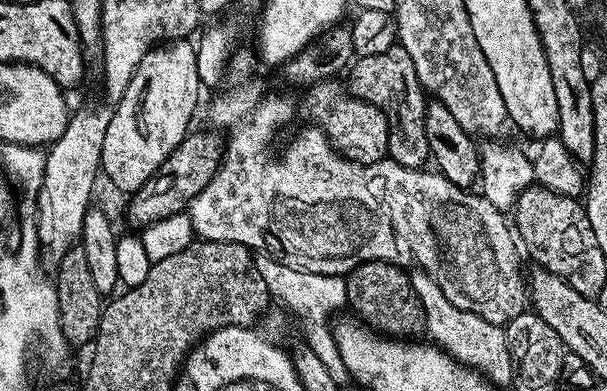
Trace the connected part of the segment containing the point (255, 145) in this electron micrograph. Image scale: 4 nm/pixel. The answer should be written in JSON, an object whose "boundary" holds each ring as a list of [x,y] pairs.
{"boundary":[[[238,87],[238,90],[236,90],[235,93],[228,94],[227,97],[223,99],[222,106],[219,107],[218,113],[222,117],[238,117],[241,115],[241,113],[251,113],[251,117],[248,118],[247,121],[244,122],[243,125],[240,126],[239,129],[236,130],[235,133],[231,135],[231,137],[228,137],[228,140],[225,142],[226,156],[223,157],[222,159],[222,166],[220,166],[219,169],[216,171],[216,175],[210,180],[208,185],[204,187],[202,191],[200,191],[200,195],[196,195],[195,197],[193,197],[193,199],[190,201],[188,206],[188,216],[189,216],[190,222],[192,223],[192,227],[194,228],[195,234],[197,234],[197,236],[201,238],[201,240],[227,241],[228,243],[236,243],[237,245],[245,245],[246,248],[251,251],[261,251],[261,252],[270,254],[271,256],[275,258],[275,260],[282,261],[283,263],[287,264],[288,267],[302,269],[304,272],[324,273],[326,275],[336,275],[336,274],[345,275],[349,273],[350,270],[356,268],[362,261],[391,261],[392,264],[401,265],[403,267],[410,267],[410,264],[412,264],[413,261],[418,261],[419,267],[422,268],[423,271],[426,272],[427,275],[430,276],[432,280],[434,280],[433,284],[436,286],[436,288],[438,288],[438,290],[441,291],[442,294],[447,297],[451,305],[455,305],[457,309],[463,309],[464,311],[468,311],[469,313],[475,313],[476,315],[480,315],[480,319],[488,319],[488,323],[492,323],[493,325],[500,325],[503,327],[505,327],[505,325],[508,322],[510,322],[512,319],[516,319],[516,315],[520,315],[521,313],[527,312],[528,285],[527,285],[527,282],[524,280],[524,269],[522,273],[521,267],[518,266],[519,246],[516,244],[515,234],[512,232],[511,226],[508,224],[508,221],[507,221],[508,226],[506,226],[506,221],[504,218],[502,218],[502,217],[505,217],[503,210],[497,209],[496,207],[492,207],[492,203],[488,203],[488,199],[486,197],[479,195],[477,192],[467,191],[467,190],[458,188],[458,186],[452,184],[451,181],[449,181],[449,179],[447,179],[446,177],[443,177],[442,174],[437,171],[431,171],[431,173],[426,173],[427,170],[425,168],[409,169],[408,167],[404,167],[398,161],[392,161],[389,159],[385,161],[377,161],[376,163],[372,163],[371,165],[361,165],[360,163],[356,163],[355,161],[349,161],[348,158],[340,156],[338,152],[335,149],[333,149],[333,147],[330,146],[330,140],[326,136],[324,136],[324,134],[322,133],[322,130],[317,127],[309,127],[310,129],[300,130],[299,133],[295,135],[294,142],[292,142],[291,145],[288,146],[287,149],[284,150],[283,153],[279,155],[279,157],[269,157],[269,155],[266,154],[266,148],[268,148],[269,145],[273,143],[274,136],[276,136],[278,133],[278,128],[280,128],[281,125],[284,124],[285,121],[288,120],[289,117],[293,115],[294,109],[296,113],[296,105],[295,105],[295,102],[293,105],[293,103],[290,102],[288,98],[281,97],[281,95],[278,93],[270,93],[267,95],[267,97],[262,97],[258,101],[257,91],[254,89],[246,89],[246,88],[250,88],[250,87]]]}

